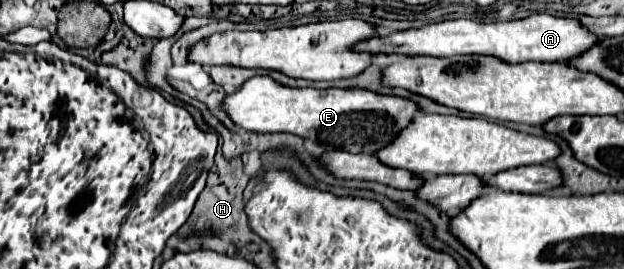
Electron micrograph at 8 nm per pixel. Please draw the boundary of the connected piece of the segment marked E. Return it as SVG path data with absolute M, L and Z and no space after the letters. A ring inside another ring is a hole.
M252 77L224 97L222 111L252 133L292 133L322 149L374 153L388 145L418 115L418 107L402 97L376 95L364 89L290 89L270 77Z

